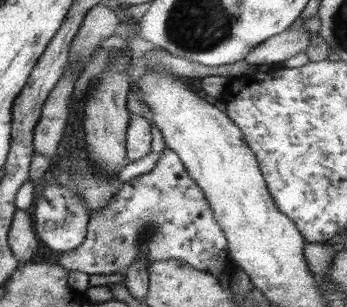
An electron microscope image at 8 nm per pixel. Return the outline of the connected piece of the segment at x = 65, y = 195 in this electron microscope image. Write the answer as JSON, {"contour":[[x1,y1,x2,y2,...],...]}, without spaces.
{"contour":[[49,185,37,195,35,199,35,233,38,239,47,245,51,251,67,253,66,251,79,247,86,238,90,211,83,207,83,201,75,197,71,191,63,185]]}

